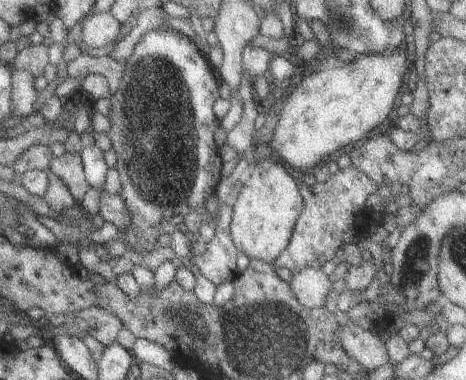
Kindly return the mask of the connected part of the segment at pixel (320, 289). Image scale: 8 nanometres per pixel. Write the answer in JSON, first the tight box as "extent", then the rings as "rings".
{"extent":[287,267,331,309],"rings":[[[307,267],[293,273],[287,285],[303,307],[313,309],[324,305],[325,297],[331,291],[331,283],[320,268]]]}

